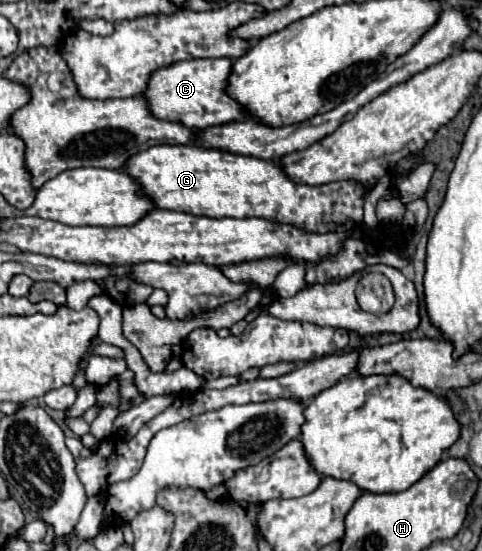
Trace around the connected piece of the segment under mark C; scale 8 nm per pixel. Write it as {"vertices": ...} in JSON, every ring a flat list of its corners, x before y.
{"vertices":[[205,58,185,60,159,68,151,74,143,98,151,116,167,122,181,122,189,130,203,130,207,126,219,126,247,118,247,112,225,94,227,74,231,72,229,58]]}

